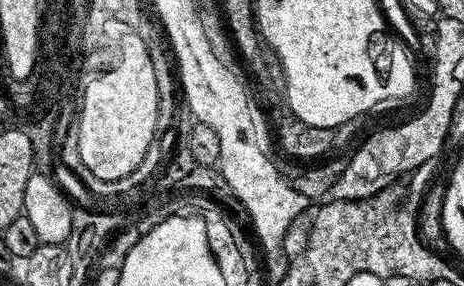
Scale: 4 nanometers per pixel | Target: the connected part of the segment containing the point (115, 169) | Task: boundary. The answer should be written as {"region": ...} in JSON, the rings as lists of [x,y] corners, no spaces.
{"region":[[[143,34],[124,43],[124,60],[119,69],[100,83],[88,87],[88,103],[84,103],[84,120],[75,128],[74,142],[78,145],[82,165],[86,165],[89,175],[102,181],[118,181],[127,175],[135,176],[141,170],[146,149],[150,149],[158,121],[158,81],[154,81],[154,65],[150,65],[150,53],[144,44]]]}

